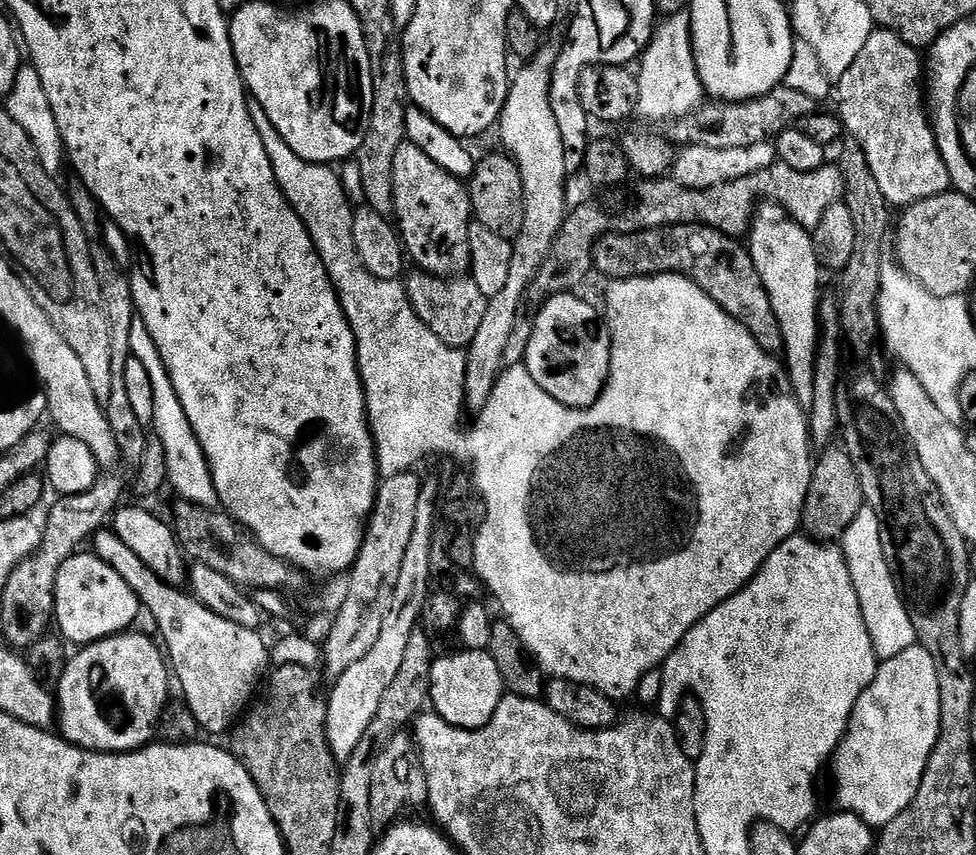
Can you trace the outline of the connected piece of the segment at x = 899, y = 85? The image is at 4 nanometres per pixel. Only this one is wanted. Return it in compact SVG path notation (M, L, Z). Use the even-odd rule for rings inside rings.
M874 30L870 38L866 38L862 54L854 58L854 66L850 66L850 70L846 70L846 74L842 74L842 78L834 84L835 115L840 117L845 133L849 137L852 135L859 143L857 145L864 153L868 168L873 171L883 196L890 204L897 204L900 210L951 189L949 168L937 146L935 129L926 109L925 76L924 58L919 49L910 47L902 38L898 38L898 34Z

